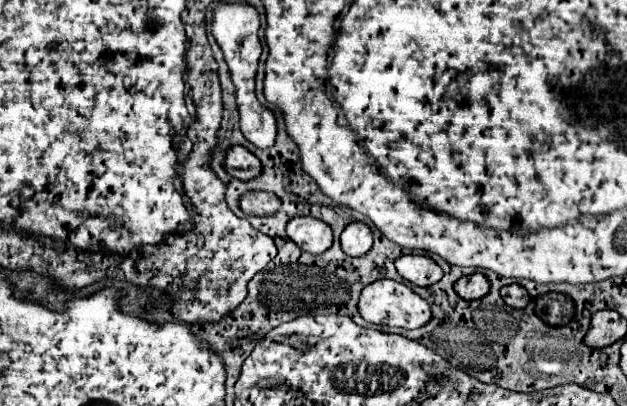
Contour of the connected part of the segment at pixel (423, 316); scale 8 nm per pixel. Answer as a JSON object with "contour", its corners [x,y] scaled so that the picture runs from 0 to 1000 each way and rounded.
{"contour":[[[601,690],[595,700],[585,700],[573,729],[573,773],[592,798],[617,798],[640,808],[671,808],[687,788],[684,749],[652,704],[630,690]]]}

